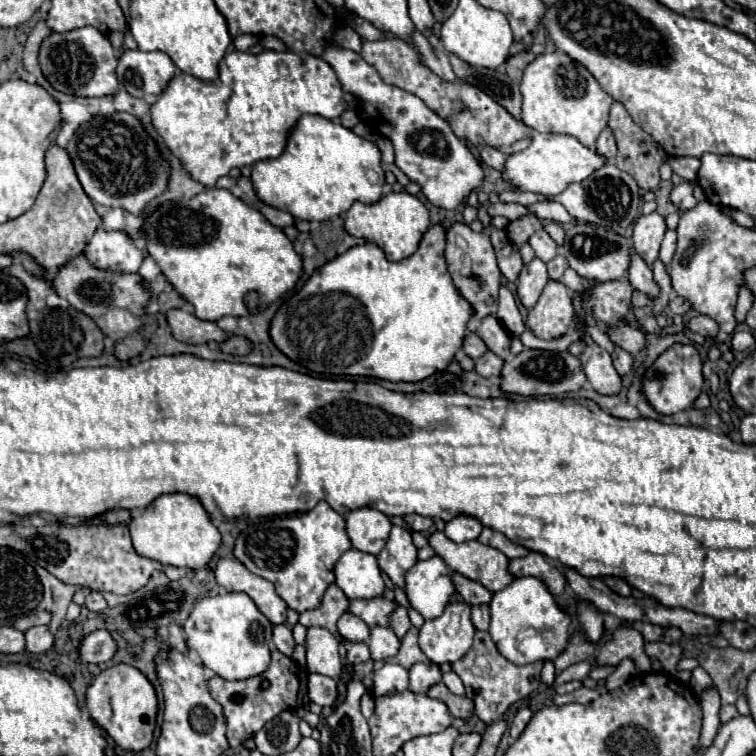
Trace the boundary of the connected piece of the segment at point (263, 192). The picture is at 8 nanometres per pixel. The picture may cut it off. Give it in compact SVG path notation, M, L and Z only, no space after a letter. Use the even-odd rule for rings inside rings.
M302 115L290 129L286 147L280 157L258 161L252 165L252 185L266 205L286 211L302 221L328 221L350 209L354 201L376 203L384 189L384 171L380 167L380 151L374 143L358 137L344 125L336 125L320 115Z

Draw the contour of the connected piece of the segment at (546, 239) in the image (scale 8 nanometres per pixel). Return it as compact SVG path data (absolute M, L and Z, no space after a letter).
M536 231L536 233L530 237L530 245L532 245L536 257L542 259L544 263L548 263L550 259L554 259L556 253L558 253L556 243L552 241L552 237L550 237L546 231Z

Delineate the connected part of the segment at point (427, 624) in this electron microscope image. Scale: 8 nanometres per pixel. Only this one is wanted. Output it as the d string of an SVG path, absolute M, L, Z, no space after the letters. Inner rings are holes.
M450 603L440 617L436 617L432 621L424 621L424 625L420 629L418 645L432 663L436 663L436 665L454 663L460 657L464 657L464 653L470 649L474 631L476 629L470 621L470 607L466 603ZM452 613L460 615L460 629L456 631L456 635L450 637L444 629L446 629L446 623L450 621Z

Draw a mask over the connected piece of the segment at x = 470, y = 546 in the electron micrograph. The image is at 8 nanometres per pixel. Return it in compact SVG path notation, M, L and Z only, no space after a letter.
M436 531L430 535L430 545L432 549L436 551L438 557L444 559L446 565L450 565L450 569L454 569L456 573L472 579L472 581L478 581L480 585L484 585L490 593L496 593L504 587L508 587L512 583L512 575L508 573L508 557L504 553L500 553L498 549L490 547L490 545L482 545L480 541L464 541L464 543L454 543L450 541L444 533Z

